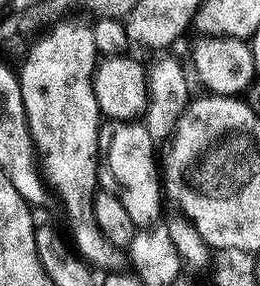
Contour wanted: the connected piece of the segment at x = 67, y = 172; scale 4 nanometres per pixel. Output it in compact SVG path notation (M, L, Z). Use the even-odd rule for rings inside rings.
M61 20L45 35L27 54L23 65L18 65L17 75L21 86L21 98L25 102L25 114L29 122L31 136L34 138L35 150L41 161L41 171L47 187L59 199L63 207L63 216L71 227L70 243L74 251L88 265L96 269L115 270L120 267L124 253L101 234L101 230L95 225L93 218L93 202L99 188L99 125L101 113L97 106L97 94L93 92L93 78L97 53L93 46L93 30L88 21L77 20L65 22Z

